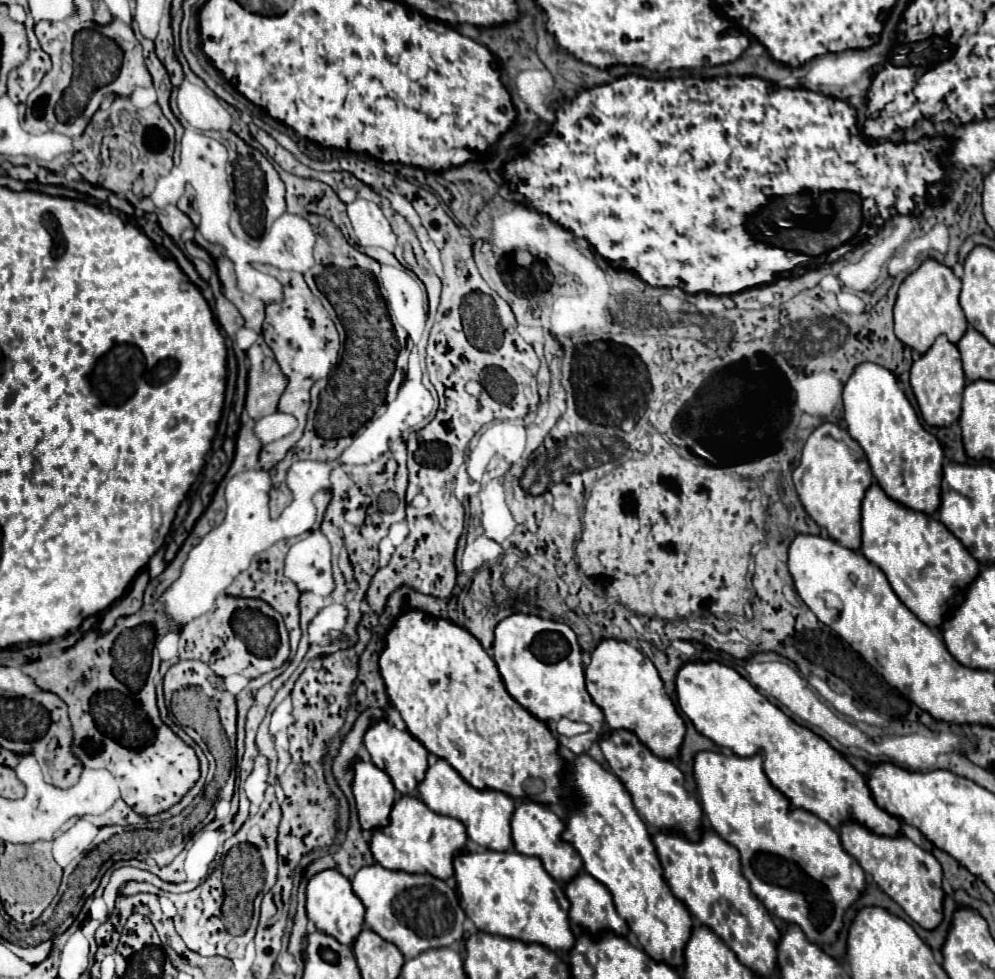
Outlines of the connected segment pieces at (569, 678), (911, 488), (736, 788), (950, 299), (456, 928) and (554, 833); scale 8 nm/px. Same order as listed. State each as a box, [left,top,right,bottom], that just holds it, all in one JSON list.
[[493,613,603,755],[843,363,943,515],[695,751,865,947],[895,259,967,353],[351,863,465,959],[511,801,583,883]]

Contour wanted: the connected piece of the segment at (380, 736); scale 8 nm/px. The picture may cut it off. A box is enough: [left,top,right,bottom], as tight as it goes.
[365,721,427,795]

